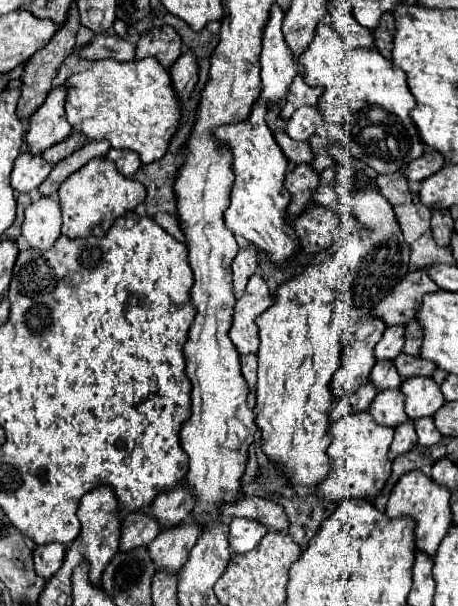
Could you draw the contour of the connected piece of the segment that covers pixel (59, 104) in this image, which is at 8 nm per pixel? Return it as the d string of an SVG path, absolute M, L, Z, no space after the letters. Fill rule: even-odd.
M65 84L53 88L43 102L43 106L31 116L29 130L27 130L27 142L31 154L41 154L43 150L51 148L53 144L65 140L73 130L65 116L65 98L67 98Z

